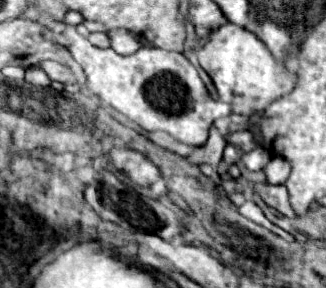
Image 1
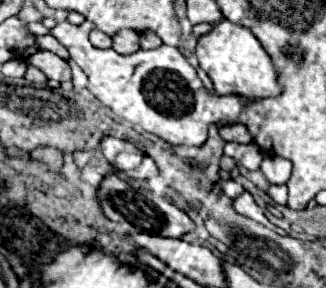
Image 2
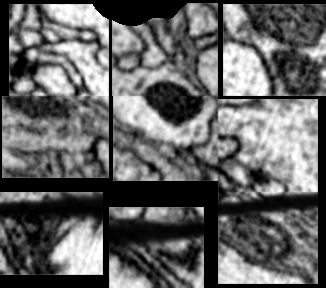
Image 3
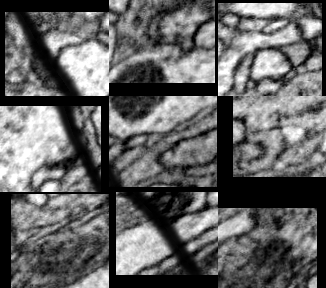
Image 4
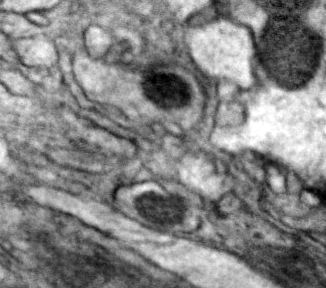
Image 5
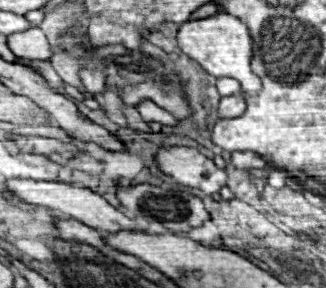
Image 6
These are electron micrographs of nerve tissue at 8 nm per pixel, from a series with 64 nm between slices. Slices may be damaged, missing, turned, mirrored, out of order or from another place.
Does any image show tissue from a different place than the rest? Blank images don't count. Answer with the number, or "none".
none

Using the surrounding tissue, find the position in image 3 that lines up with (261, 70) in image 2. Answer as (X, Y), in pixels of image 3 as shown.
(267, 88)

